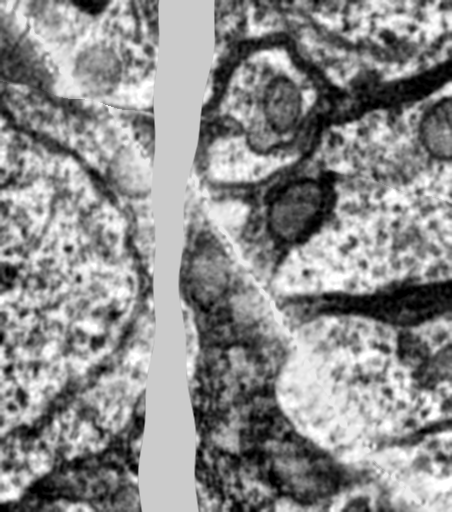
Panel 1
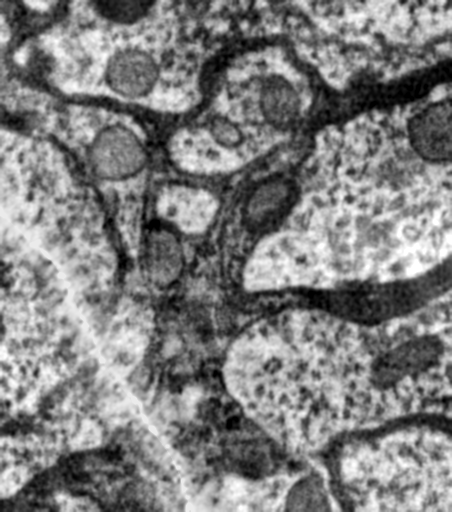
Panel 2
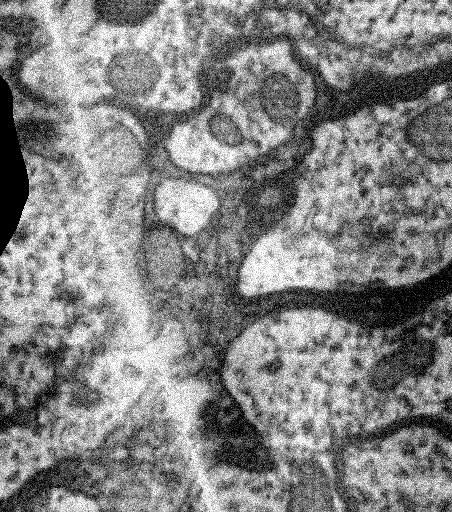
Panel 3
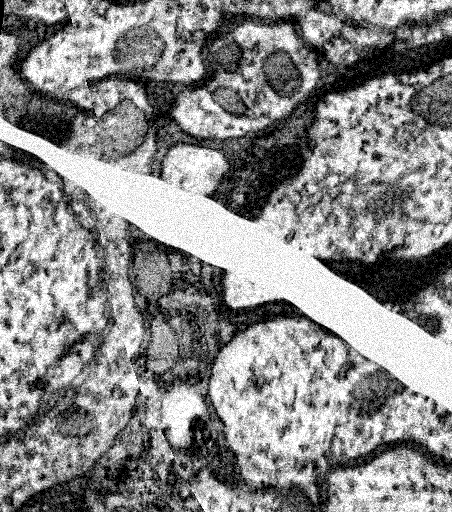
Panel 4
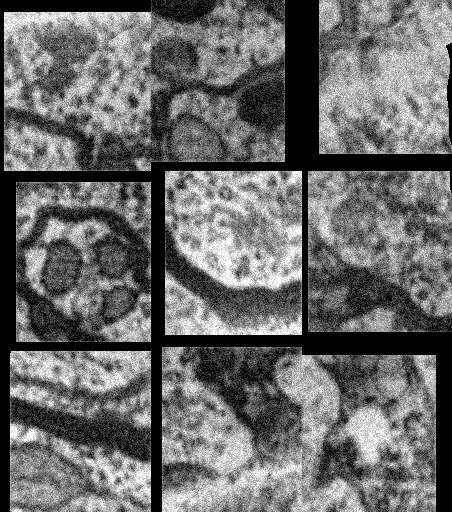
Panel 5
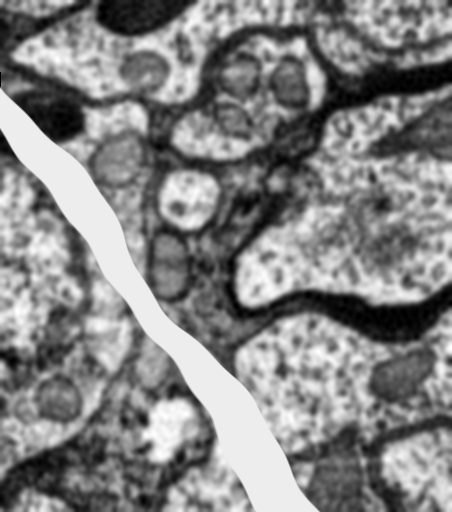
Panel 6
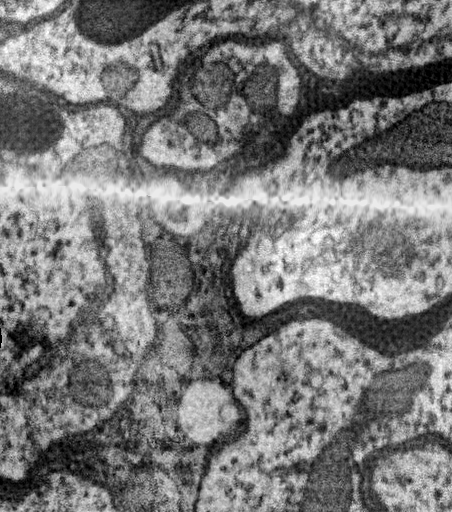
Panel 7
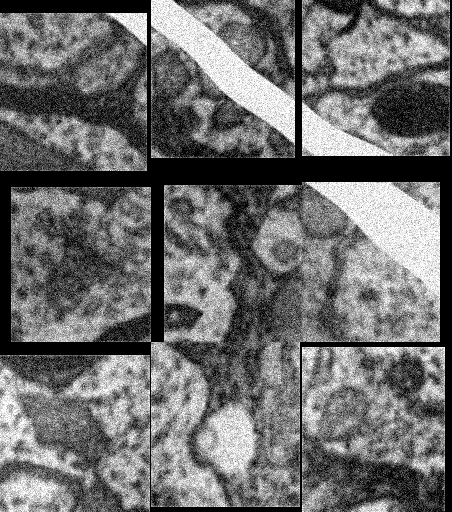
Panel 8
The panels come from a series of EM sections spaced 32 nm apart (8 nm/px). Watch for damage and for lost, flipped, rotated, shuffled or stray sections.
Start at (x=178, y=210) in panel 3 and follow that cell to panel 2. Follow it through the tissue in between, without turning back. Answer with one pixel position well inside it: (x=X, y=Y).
(x=191, y=211)

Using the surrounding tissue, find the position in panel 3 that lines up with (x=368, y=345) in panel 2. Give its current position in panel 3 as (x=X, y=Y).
(x=371, y=345)

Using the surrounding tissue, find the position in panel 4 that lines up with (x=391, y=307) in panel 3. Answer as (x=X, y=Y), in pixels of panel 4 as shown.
(x=402, y=275)

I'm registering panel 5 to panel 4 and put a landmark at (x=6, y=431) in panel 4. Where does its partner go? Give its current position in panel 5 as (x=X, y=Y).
(x=423, y=226)

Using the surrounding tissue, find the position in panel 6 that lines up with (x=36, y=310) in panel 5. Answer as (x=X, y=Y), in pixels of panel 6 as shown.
(x=319, y=129)

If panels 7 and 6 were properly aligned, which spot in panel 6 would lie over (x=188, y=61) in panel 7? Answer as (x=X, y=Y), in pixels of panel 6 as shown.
(x=215, y=51)

